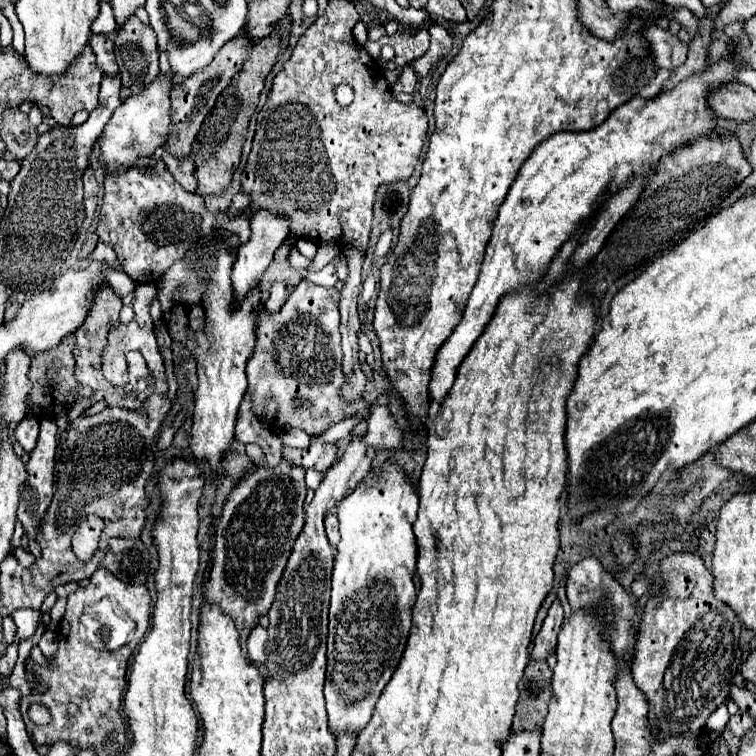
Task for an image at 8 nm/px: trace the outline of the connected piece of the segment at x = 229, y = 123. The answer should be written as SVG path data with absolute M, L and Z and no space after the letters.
M272 32L270 36L258 40L252 46L250 58L244 62L242 70L232 78L232 84L218 96L214 108L208 112L196 140L192 146L192 158L196 164L196 194L202 198L206 196L220 196L232 182L232 174L240 164L242 144L246 140L246 130L252 112L256 110L258 96L264 88L264 80L272 66L276 64L278 56L282 54L282 36L278 32Z

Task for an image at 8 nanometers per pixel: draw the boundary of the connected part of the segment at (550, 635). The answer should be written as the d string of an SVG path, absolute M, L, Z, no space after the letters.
M556 600L550 610L548 610L548 616L542 624L542 630L538 632L536 640L534 640L534 646L532 646L532 652L530 652L530 658L532 660L546 660L550 654L554 654L556 650L556 638L558 638L558 632L562 628L562 604Z

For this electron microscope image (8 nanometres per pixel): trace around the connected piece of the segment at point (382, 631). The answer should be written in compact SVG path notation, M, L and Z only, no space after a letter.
M386 462L382 468L376 468L372 474L366 476L362 486L356 486L344 500L340 500L338 508L336 508L336 516L340 520L340 534L342 540L338 544L338 552L334 558L334 572L332 572L332 600L330 600L330 630L328 630L328 672L326 672L326 686L324 686L324 696L326 696L326 710L328 710L328 726L330 732L338 738L340 734L348 732L348 734L358 734L360 730L366 728L366 724L370 722L374 704L378 700L378 696L382 694L384 686L388 684L392 672L396 670L404 646L406 646L406 638L408 638L408 630L412 626L412 606L416 602L416 588L412 582L412 574L416 572L416 538L412 532L412 524L416 520L416 510L418 510L418 494L414 490L412 480L402 472L402 468L398 464Z

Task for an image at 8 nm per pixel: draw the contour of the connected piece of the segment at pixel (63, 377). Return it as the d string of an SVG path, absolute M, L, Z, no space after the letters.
M68 336L64 338L56 348L50 348L48 352L36 356L30 364L30 372L28 372L28 378L32 382L32 390L30 390L30 396L28 396L28 414L34 414L34 416L48 416L48 418L54 418L60 432L64 432L66 428L66 414L70 410L70 406L66 406L66 396L70 390L76 390L80 394L80 398L90 398L92 396L92 390L90 388L84 388L80 386L76 380L74 380L74 356L72 356L72 348L74 348L74 338Z

